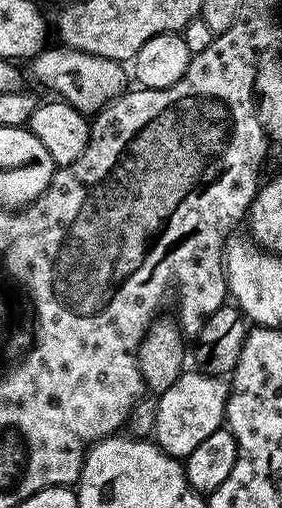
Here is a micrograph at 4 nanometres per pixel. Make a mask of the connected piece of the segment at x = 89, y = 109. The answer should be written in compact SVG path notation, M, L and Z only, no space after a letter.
M46 47L34 55L27 65L29 73L43 88L50 89L53 92L50 94L56 95L62 101L66 101L68 105L75 107L80 113L96 115L106 108L109 102L126 92L127 84L125 85L125 77L127 81L127 69L122 62L103 59L99 55L87 55L78 49L70 49L68 47L56 48Z

